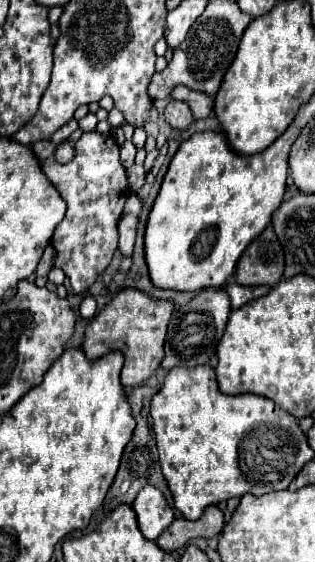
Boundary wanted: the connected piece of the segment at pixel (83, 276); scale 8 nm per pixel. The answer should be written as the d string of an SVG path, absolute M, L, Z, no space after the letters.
M87 132L75 142L75 150L77 154L69 164L47 158L43 162L43 172L67 202L67 214L55 228L51 240L55 248L55 266L65 272L73 292L81 294L105 272L117 250L117 224L127 200L127 174L119 162L119 146L113 136Z

